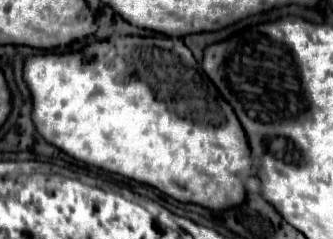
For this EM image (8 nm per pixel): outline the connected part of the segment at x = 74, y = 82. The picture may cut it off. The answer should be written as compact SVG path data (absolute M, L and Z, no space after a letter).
M118 35L118 37L110 37L110 41L92 41L92 43L84 45L82 51L28 55L24 59L22 77L24 77L24 83L30 89L30 95L32 95L32 123L36 127L36 131L46 139L46 143L62 149L70 157L74 157L82 163L100 167L104 171L112 171L112 173L124 175L124 177L140 181L140 183L148 183L148 185L160 189L162 193L174 197L176 201L198 203L198 205L208 207L208 209L228 209L228 207L240 205L244 201L244 193L246 193L244 181L250 175L250 149L248 149L248 143L246 143L244 129L242 129L240 121L236 119L236 115L234 115L234 111L228 103L226 103L226 109L224 109L224 101L220 99L216 87L206 77L200 63L196 61L196 65L194 65L194 55L182 43L182 39L178 39L178 37Z

